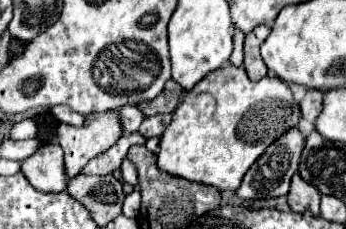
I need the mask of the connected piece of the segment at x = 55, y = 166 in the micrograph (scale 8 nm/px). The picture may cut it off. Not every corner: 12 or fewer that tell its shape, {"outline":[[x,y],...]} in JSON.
{"outline":[[41,147],[21,163],[27,181],[45,193],[67,185],[63,149]]}

